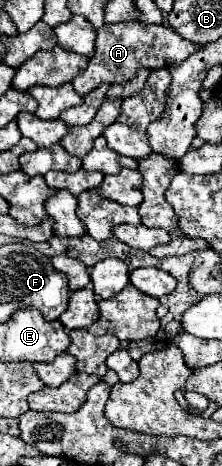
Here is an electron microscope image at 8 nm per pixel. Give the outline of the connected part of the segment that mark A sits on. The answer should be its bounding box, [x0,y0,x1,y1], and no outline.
[74,22,198,96]

